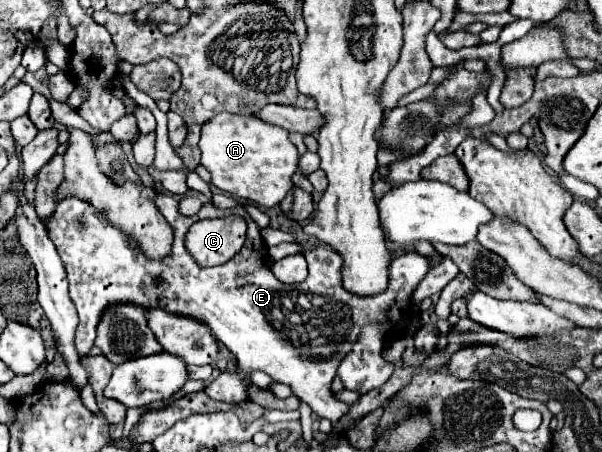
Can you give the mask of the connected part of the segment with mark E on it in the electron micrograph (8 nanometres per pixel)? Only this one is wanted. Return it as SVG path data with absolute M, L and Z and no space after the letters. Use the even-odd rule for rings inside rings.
M170 194L156 196L156 206L174 228L172 254L164 260L146 260L126 234L118 232L100 212L76 197L60 202L54 216L48 220L48 236L64 262L70 298L80 316L76 328L78 354L82 358L88 356L96 338L96 324L106 306L120 302L134 302L142 308L162 306L168 312L192 316L208 324L218 342L226 344L226 348L236 354L236 360L240 362L236 374L244 384L250 384L252 372L266 372L276 382L288 384L320 418L328 418L336 424L348 412L348 404L338 402L330 392L336 366L358 342L366 324L388 324L388 342L394 336L400 336L414 314L412 294L430 270L430 258L416 250L408 250L398 258L392 258L388 266L388 288L384 292L354 296L342 288L342 256L328 248L307 249L304 256L310 274L302 284L286 286L278 282L266 266L268 250L260 236L260 228L242 206L220 210L212 204L204 204L196 216L184 216L178 210L178 198ZM234 214L248 222L248 238L242 250L226 264L214 268L198 266L186 252L186 232L190 226L204 218L226 218ZM160 276L162 286L156 286L154 280Z

